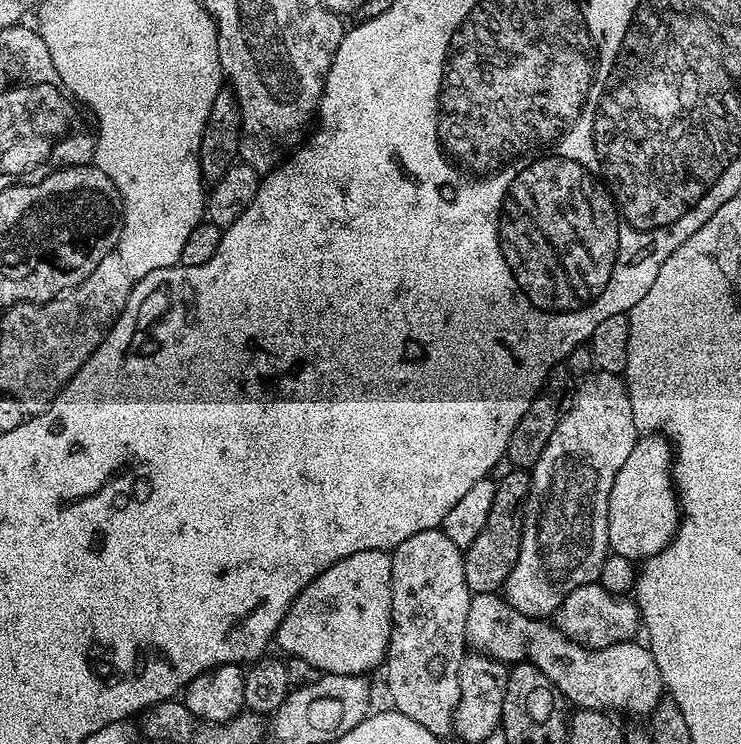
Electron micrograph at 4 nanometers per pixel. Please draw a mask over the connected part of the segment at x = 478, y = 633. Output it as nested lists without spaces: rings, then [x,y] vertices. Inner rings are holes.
[[[477,592],[468,610],[464,634],[477,653],[500,660],[506,666],[527,663],[538,666],[560,695],[575,707],[596,711],[618,708],[649,715],[659,707],[664,694],[663,680],[651,649],[645,643],[629,640],[602,648],[591,648],[573,640],[544,618],[524,616],[509,606],[503,595]]]

